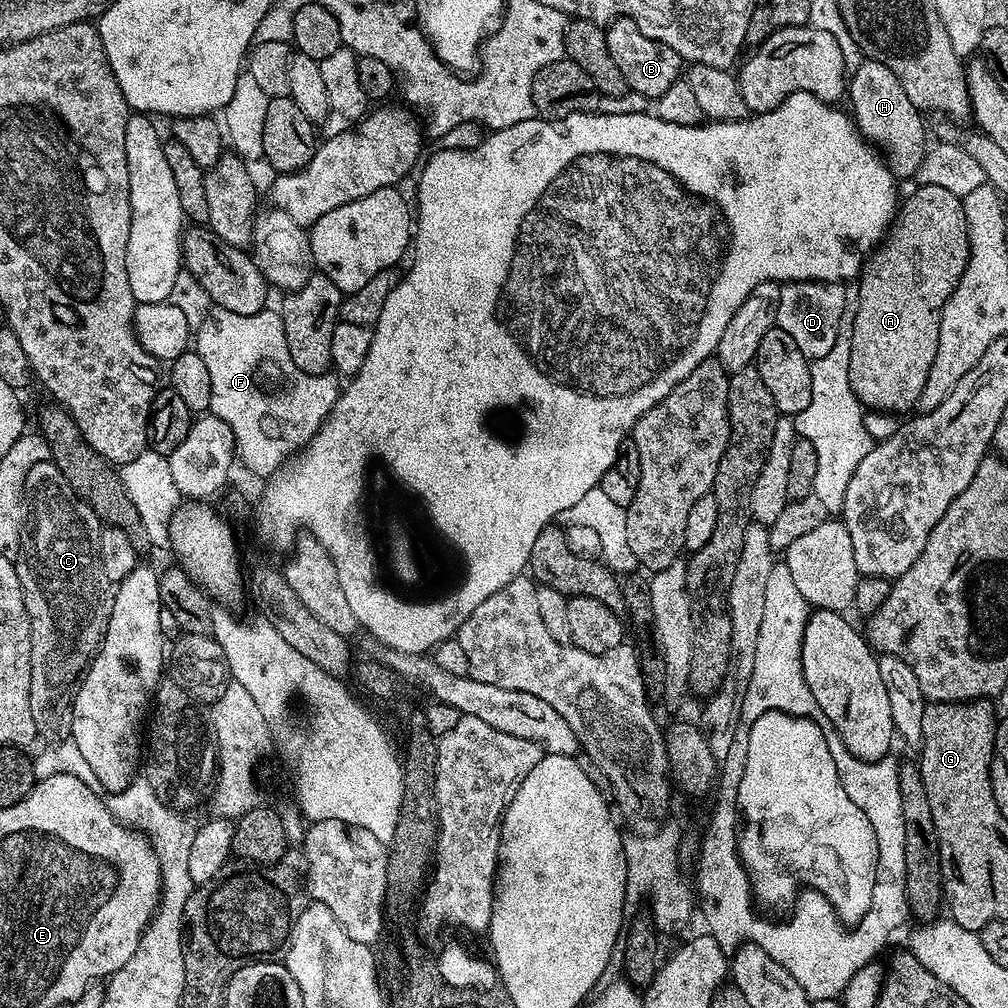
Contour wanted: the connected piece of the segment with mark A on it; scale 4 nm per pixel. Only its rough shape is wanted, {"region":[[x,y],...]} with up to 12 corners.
{"region":[[920,184],[858,277],[850,386],[915,409],[968,261],[964,201]]}

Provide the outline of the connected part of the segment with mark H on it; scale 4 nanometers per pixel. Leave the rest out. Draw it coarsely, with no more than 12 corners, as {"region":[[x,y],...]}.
{"region":[[884,63],[846,86],[864,138],[908,176],[928,149],[925,117]]}

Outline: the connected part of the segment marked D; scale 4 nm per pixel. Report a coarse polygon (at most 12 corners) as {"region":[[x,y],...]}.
{"region":[[843,283],[779,285],[775,327],[811,362],[834,347]]}

